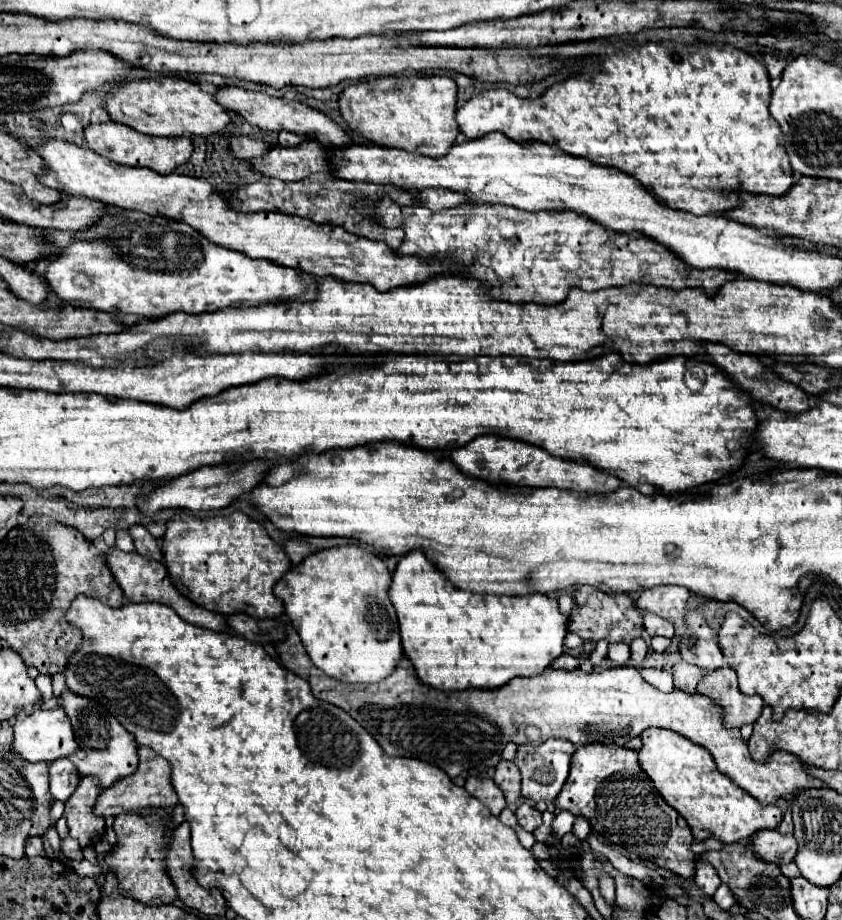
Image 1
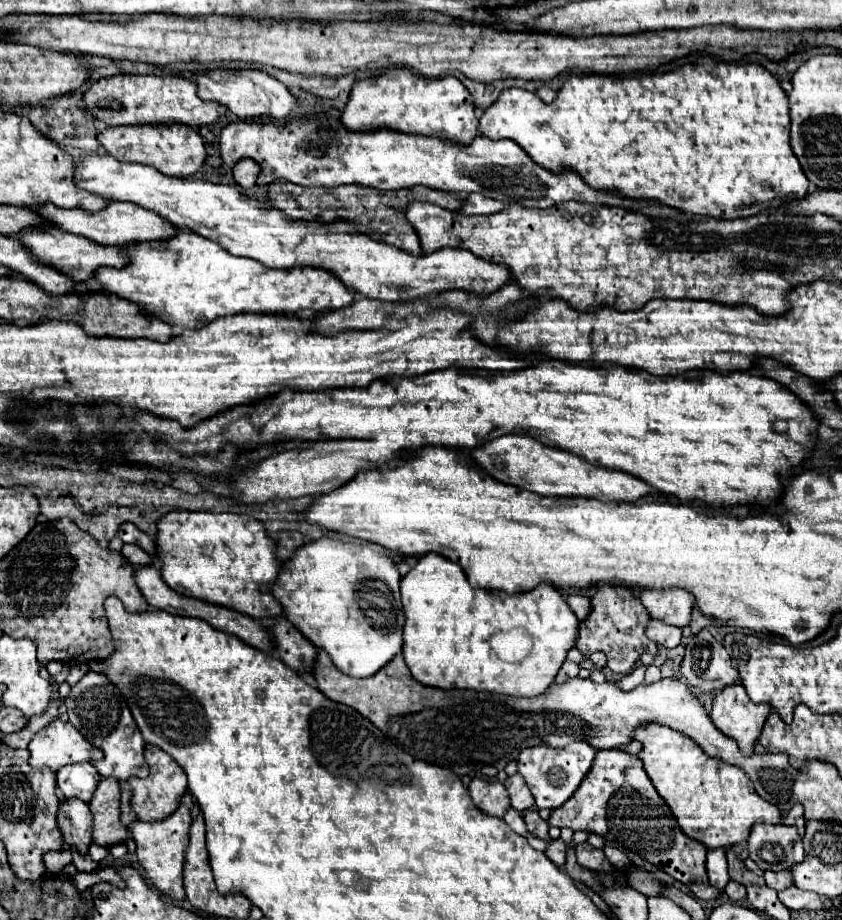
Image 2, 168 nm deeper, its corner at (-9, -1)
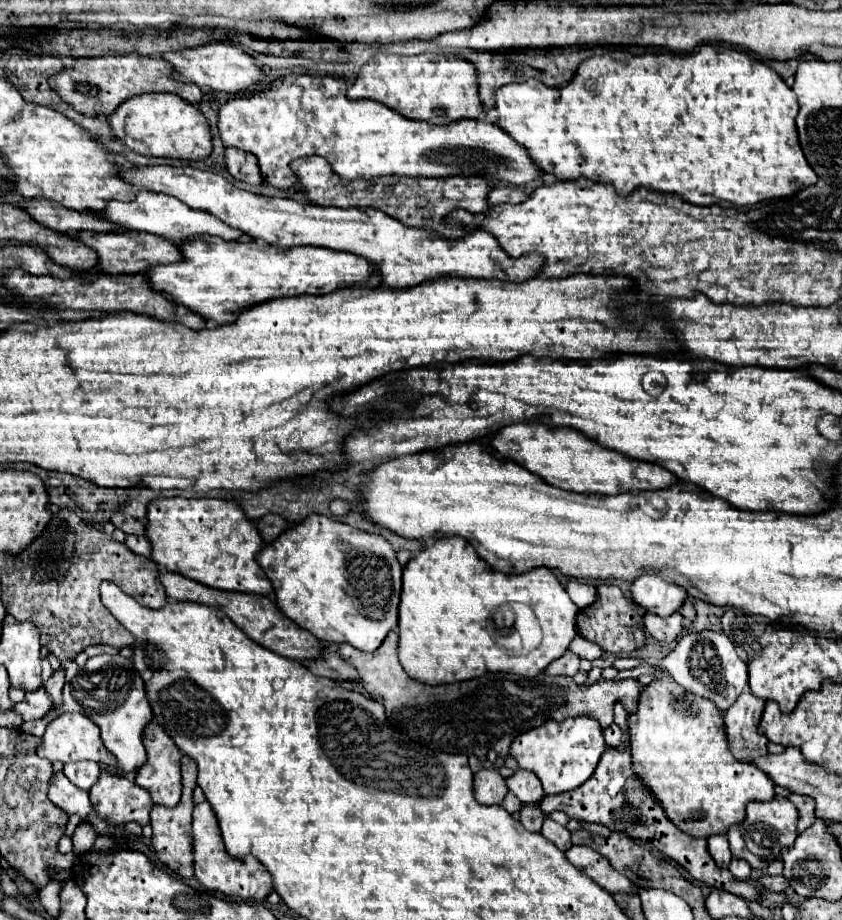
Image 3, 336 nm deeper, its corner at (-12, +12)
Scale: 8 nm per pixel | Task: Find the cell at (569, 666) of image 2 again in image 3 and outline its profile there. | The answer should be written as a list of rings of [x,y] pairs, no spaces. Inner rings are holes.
[[[567,651],[563,657],[559,657],[557,661],[553,661],[547,669],[545,675],[565,675],[565,677],[573,677],[579,671],[579,659]]]

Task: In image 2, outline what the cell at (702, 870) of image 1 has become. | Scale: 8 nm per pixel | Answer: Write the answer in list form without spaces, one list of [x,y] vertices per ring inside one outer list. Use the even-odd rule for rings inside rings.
[[[716,848],[716,850],[708,850],[708,860],[706,860],[706,870],[708,870],[708,878],[710,878],[710,884],[716,888],[716,890],[724,890],[726,884],[730,882],[730,876],[728,876],[728,868],[726,868],[726,852]]]

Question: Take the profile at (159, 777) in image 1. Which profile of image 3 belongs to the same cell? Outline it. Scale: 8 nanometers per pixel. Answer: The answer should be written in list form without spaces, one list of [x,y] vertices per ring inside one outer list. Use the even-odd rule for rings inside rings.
[[[149,723],[143,729],[143,745],[147,749],[147,761],[139,767],[135,783],[139,787],[147,789],[157,805],[175,807],[181,799],[181,769],[179,769],[181,767],[181,751],[171,741],[171,737],[167,737],[165,729],[157,723]]]

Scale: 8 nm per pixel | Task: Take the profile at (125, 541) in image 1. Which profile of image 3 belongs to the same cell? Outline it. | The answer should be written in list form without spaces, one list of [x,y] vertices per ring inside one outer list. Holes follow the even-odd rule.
[[[127,535],[125,545],[127,545],[133,553],[137,553],[137,555],[143,555],[143,557],[149,557],[149,555],[151,555],[151,545],[149,545],[149,541],[147,541],[145,537]]]

